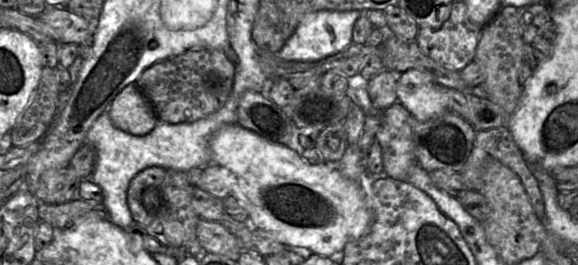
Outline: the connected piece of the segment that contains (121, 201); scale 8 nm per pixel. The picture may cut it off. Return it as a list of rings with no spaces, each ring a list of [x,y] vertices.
[[[233,100],[227,102],[215,113],[193,122],[171,124],[158,121],[154,129],[146,135],[135,136],[117,128],[109,116],[103,112],[93,123],[86,136],[86,144],[96,150],[96,164],[90,176],[103,191],[102,203],[109,213],[109,220],[124,228],[135,223],[127,203],[127,191],[131,180],[142,170],[158,166],[175,171],[187,172],[192,168],[203,168],[212,162],[210,142],[221,127],[231,124],[223,120],[231,113]]]

